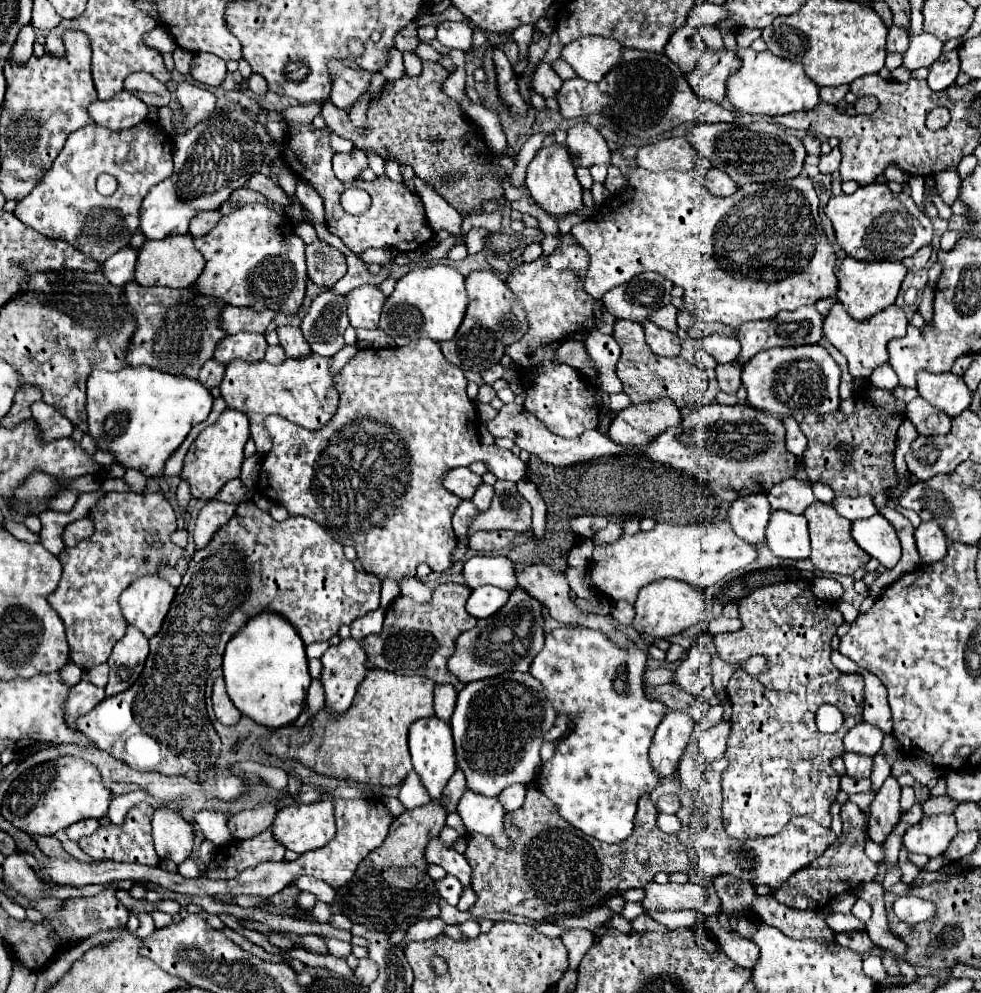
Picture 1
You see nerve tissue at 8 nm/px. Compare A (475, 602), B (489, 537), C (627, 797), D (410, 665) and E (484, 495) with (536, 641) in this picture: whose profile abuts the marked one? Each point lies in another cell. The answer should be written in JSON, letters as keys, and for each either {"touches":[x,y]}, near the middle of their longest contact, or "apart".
{"A":{"touches":[497,610]},"B":"apart","C":{"touches":[538,653]},"D":{"touches":[453,652]},"E":"apart"}

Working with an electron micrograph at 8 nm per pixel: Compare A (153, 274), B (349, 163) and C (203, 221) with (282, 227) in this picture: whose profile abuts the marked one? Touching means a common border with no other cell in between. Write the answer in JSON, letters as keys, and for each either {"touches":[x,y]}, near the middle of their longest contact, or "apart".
{"A":{"touches":[203,259]},"B":"apart","C":{"touches":[209,230]}}

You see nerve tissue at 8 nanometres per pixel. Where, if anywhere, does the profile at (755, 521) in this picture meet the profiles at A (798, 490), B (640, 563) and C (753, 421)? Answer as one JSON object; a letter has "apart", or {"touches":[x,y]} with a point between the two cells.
{"A":{"touches":[768,501]},"B":{"touches":[739,536]},"C":{"touches":[749,494]}}

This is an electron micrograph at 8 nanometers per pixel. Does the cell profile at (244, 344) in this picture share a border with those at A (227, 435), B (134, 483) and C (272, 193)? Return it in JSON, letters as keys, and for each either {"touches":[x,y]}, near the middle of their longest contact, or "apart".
{"A":"apart","B":"apart","C":"apart"}

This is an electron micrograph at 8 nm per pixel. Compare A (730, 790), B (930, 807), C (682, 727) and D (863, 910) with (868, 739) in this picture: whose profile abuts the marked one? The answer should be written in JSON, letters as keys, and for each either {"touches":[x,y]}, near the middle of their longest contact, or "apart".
{"A":{"touches":[846,733]},"B":"apart","C":"apart","D":"apart"}

